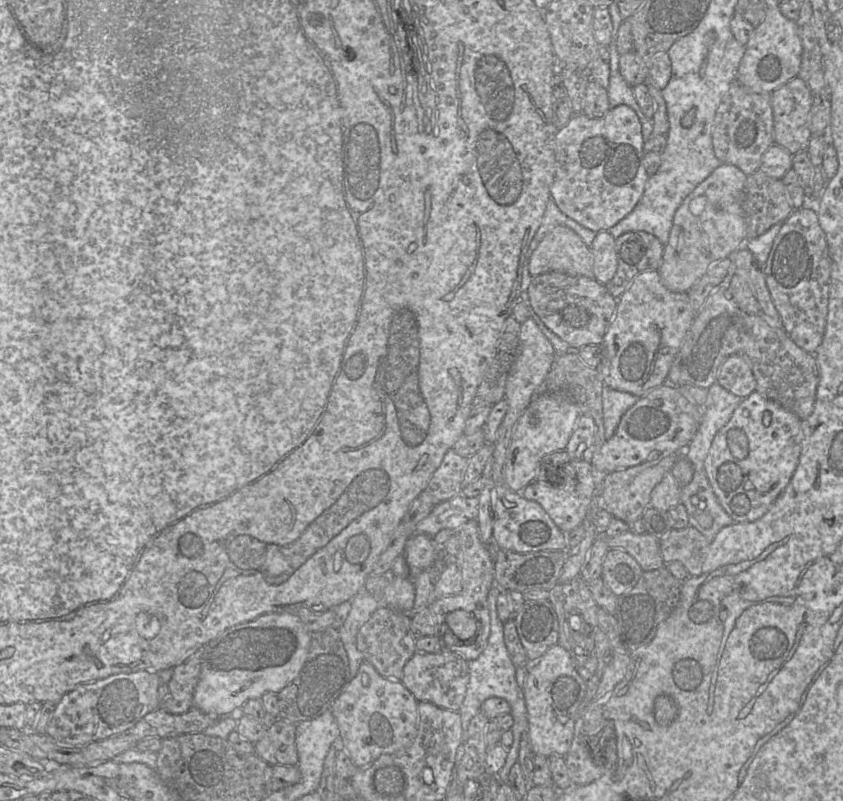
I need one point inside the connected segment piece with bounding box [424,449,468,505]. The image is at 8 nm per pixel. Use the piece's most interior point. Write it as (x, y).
(446, 482)

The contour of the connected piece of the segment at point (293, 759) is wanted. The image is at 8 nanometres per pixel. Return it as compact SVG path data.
M276 719L267 728L264 737L254 743L254 754L270 765L296 766L298 753L295 733L295 723Z

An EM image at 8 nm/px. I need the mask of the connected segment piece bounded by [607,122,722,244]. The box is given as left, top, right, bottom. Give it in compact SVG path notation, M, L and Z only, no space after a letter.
M682 122L669 126L667 144L662 152L661 164L657 171L650 175L645 185L644 192L634 209L607 231L617 238L627 232L643 231L656 236L662 244L666 244L673 225L675 212L683 200L703 182L722 163L716 157L712 142L712 128L708 123L692 123L692 130L686 130Z

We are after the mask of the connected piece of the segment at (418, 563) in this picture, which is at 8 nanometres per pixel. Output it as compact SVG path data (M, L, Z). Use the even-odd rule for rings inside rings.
M414 533L406 541L402 557L410 573L420 573L434 565L439 559L439 552L432 537Z

